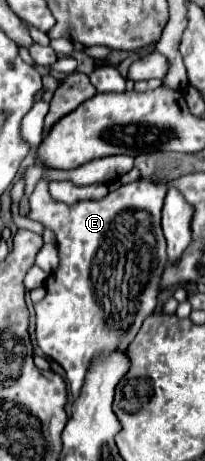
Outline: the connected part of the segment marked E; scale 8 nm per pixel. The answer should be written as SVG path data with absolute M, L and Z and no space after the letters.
M139 179L135 183L121 185L99 201L81 201L75 205L51 201L51 195L47 193L47 181L39 181L35 193L29 197L27 217L55 231L61 259L59 269L47 279L45 299L35 303L37 343L47 357L65 369L73 399L79 397L93 359L97 355L109 355L127 349L137 335L143 319L157 307L157 295L161 293L161 275L169 265L167 243L161 231L161 209L165 195L167 187L163 183Z

